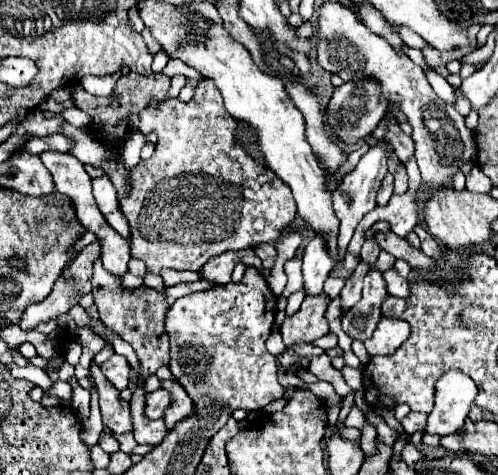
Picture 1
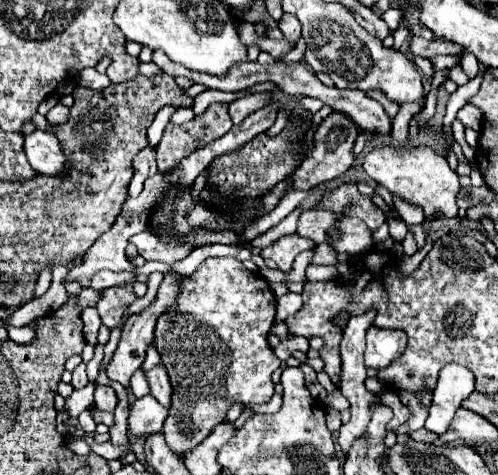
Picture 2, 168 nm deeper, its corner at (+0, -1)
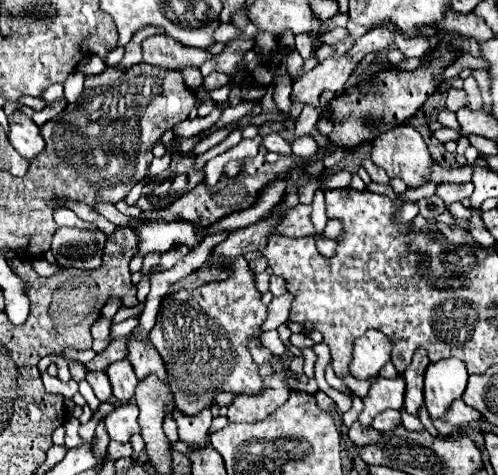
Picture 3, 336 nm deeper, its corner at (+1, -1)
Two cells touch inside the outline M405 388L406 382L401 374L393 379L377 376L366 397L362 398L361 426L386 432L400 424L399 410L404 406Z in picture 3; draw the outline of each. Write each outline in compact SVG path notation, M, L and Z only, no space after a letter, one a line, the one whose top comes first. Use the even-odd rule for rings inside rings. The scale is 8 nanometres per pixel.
M401 374L393 379L377 376L366 397L362 398L363 408L359 415L361 426L369 428L372 419L384 410L400 410L404 406L405 388L406 382Z
M396 409L384 410L372 419L369 428L376 429L379 432L391 431L397 424L401 423L400 414L401 412Z

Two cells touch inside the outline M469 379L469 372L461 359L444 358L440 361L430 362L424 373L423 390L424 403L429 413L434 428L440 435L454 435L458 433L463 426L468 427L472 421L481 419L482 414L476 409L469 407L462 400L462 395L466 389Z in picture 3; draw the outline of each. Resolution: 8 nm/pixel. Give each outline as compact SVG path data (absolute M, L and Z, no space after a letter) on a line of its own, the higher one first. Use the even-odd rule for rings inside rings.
M444 358L430 362L424 373L424 403L430 418L443 418L456 399L461 399L469 372L461 359Z
M461 398L451 403L443 418L431 418L431 421L440 435L454 435L463 426L468 427L470 422L478 421L481 417L479 411L466 405Z

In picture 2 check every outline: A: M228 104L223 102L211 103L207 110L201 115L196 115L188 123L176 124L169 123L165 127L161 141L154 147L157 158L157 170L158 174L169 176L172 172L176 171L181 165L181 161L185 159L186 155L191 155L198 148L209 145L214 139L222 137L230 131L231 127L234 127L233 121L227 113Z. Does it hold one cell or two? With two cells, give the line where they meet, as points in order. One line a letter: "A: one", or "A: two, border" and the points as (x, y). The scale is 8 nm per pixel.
A: one

